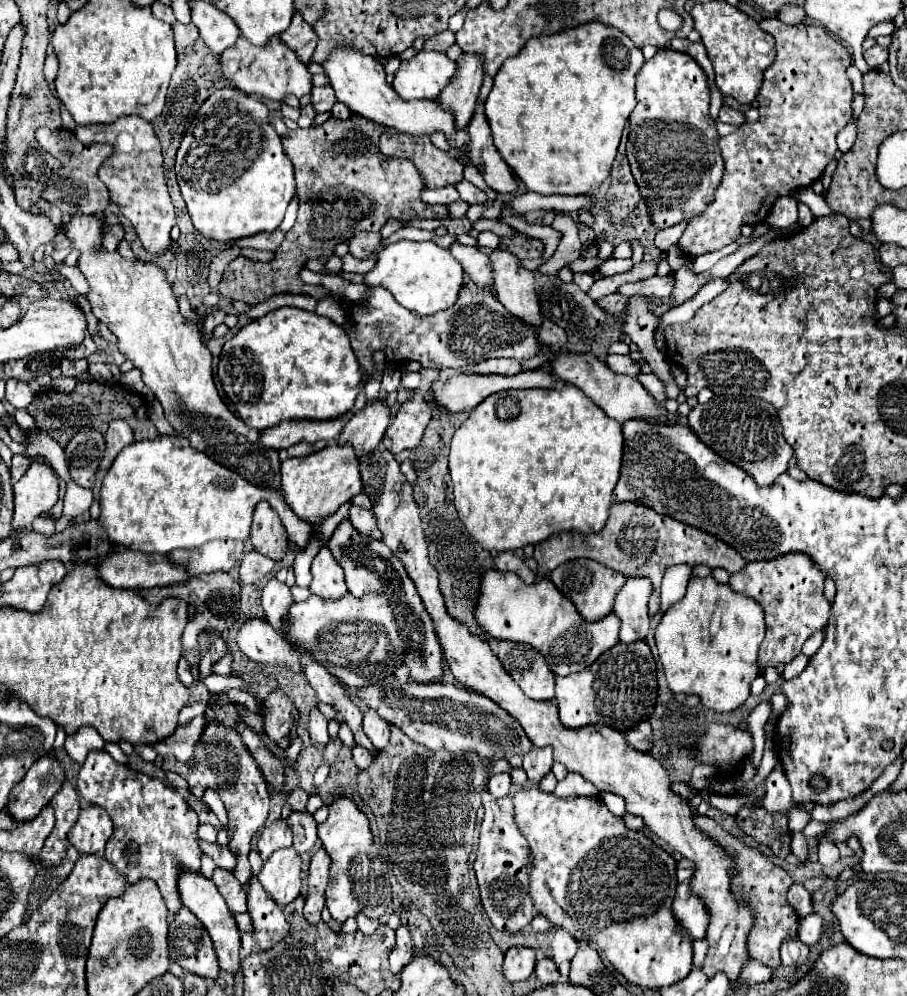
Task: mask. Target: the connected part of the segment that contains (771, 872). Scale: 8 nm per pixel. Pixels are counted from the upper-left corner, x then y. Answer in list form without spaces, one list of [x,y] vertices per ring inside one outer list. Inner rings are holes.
[[[695,816],[695,822],[699,822],[699,828],[715,838],[731,858],[735,858],[735,864],[739,868],[739,874],[735,876],[735,890],[739,890],[739,896],[749,898],[751,906],[755,906],[755,926],[751,928],[749,934],[749,956],[765,966],[771,968],[779,968],[779,946],[783,944],[783,940],[787,938],[797,938],[797,926],[799,926],[799,916],[793,910],[793,906],[787,902],[787,890],[793,884],[793,880],[789,878],[789,874],[781,868],[775,866],[761,850],[747,846],[745,842],[741,842],[739,838],[731,836],[725,828],[721,828],[713,818],[709,816]]]

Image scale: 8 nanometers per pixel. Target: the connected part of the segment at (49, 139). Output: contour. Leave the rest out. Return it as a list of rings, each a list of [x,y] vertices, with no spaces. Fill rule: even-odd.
[[[39,128],[37,130],[37,142],[43,150],[53,154],[61,162],[61,170],[49,178],[47,188],[41,192],[41,198],[47,200],[51,206],[59,208],[63,216],[71,214],[103,214],[107,204],[109,204],[109,194],[107,186],[97,178],[97,168],[113,154],[111,144],[81,144],[73,132],[59,128],[59,130],[49,130],[49,128]]]

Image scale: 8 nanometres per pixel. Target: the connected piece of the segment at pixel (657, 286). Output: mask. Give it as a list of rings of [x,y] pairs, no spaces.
[[[673,272],[667,274],[667,276],[653,276],[653,278],[647,278],[647,280],[639,280],[635,284],[623,284],[621,288],[617,288],[619,294],[623,294],[625,298],[633,296],[633,294],[653,294],[657,298],[667,298],[671,296],[675,288],[675,278],[673,278]]]

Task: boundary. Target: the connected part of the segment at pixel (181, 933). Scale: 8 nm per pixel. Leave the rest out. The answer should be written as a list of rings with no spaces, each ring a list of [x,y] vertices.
[[[185,906],[169,924],[169,954],[187,972],[213,980],[219,974],[219,960],[211,936],[199,918]]]

